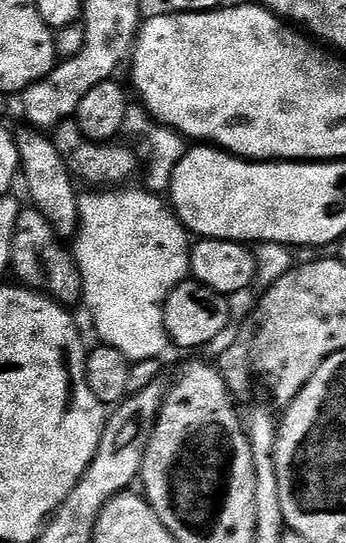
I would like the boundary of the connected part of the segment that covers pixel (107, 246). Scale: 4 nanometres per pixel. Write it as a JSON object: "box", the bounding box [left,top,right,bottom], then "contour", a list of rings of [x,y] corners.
{"box":[74,189,192,364],"contour":[[[88,189],[80,195],[80,222],[78,230],[74,236],[74,258],[76,268],[80,270],[82,277],[82,296],[83,306],[88,306],[88,315],[92,318],[92,327],[96,330],[96,335],[101,344],[106,347],[118,349],[122,357],[126,357],[129,363],[134,364],[138,361],[147,359],[160,359],[164,350],[169,350],[168,334],[164,324],[164,302],[174,288],[179,283],[185,282],[189,278],[190,268],[192,265],[192,248],[190,246],[190,232],[187,227],[180,224],[180,219],[176,216],[175,211],[167,202],[164,203],[159,194],[153,193],[147,189],[141,191],[124,191],[128,189]]]}

